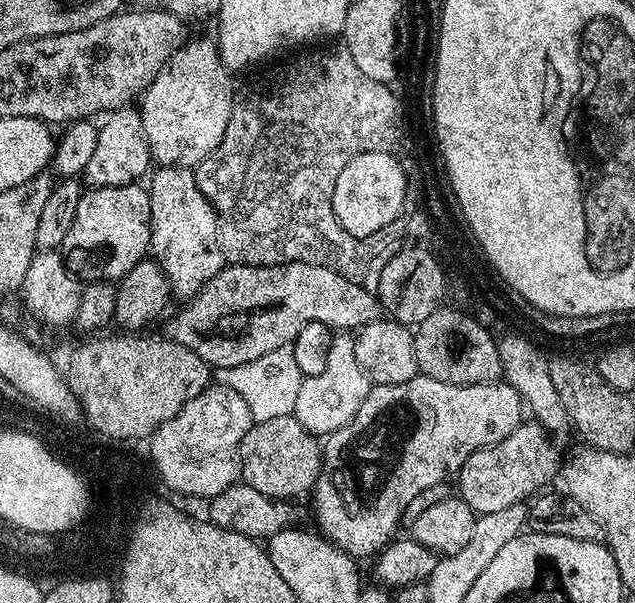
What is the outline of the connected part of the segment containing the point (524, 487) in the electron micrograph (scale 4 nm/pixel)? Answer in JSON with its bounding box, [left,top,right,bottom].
[458,421,562,516]

